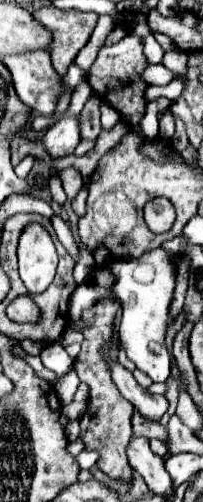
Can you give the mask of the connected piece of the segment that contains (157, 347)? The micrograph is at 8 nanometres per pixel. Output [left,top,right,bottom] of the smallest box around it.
[69,249,175,393]

